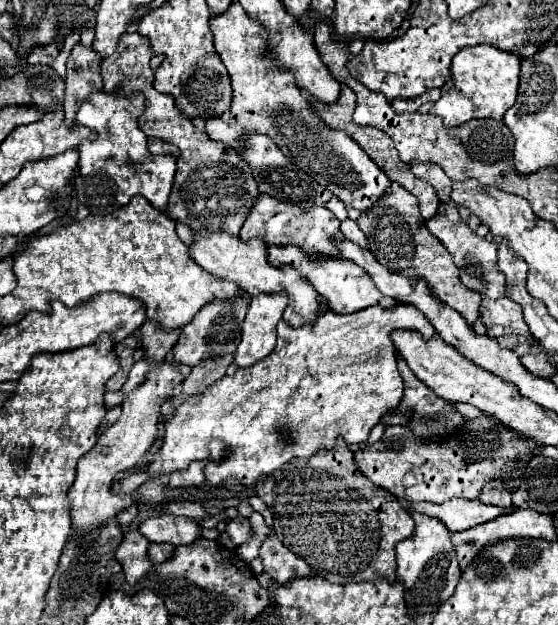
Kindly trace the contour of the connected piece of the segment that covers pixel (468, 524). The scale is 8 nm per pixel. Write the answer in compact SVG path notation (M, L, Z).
M450 499L440 505L416 503L416 507L408 501L402 501L402 505L410 513L424 513L430 517L438 517L452 531L466 531L466 529L472 529L474 525L482 525L486 521L492 521L500 515L506 515L518 509L514 505L510 509L502 509L502 507L486 505L482 501L468 501L468 499Z

